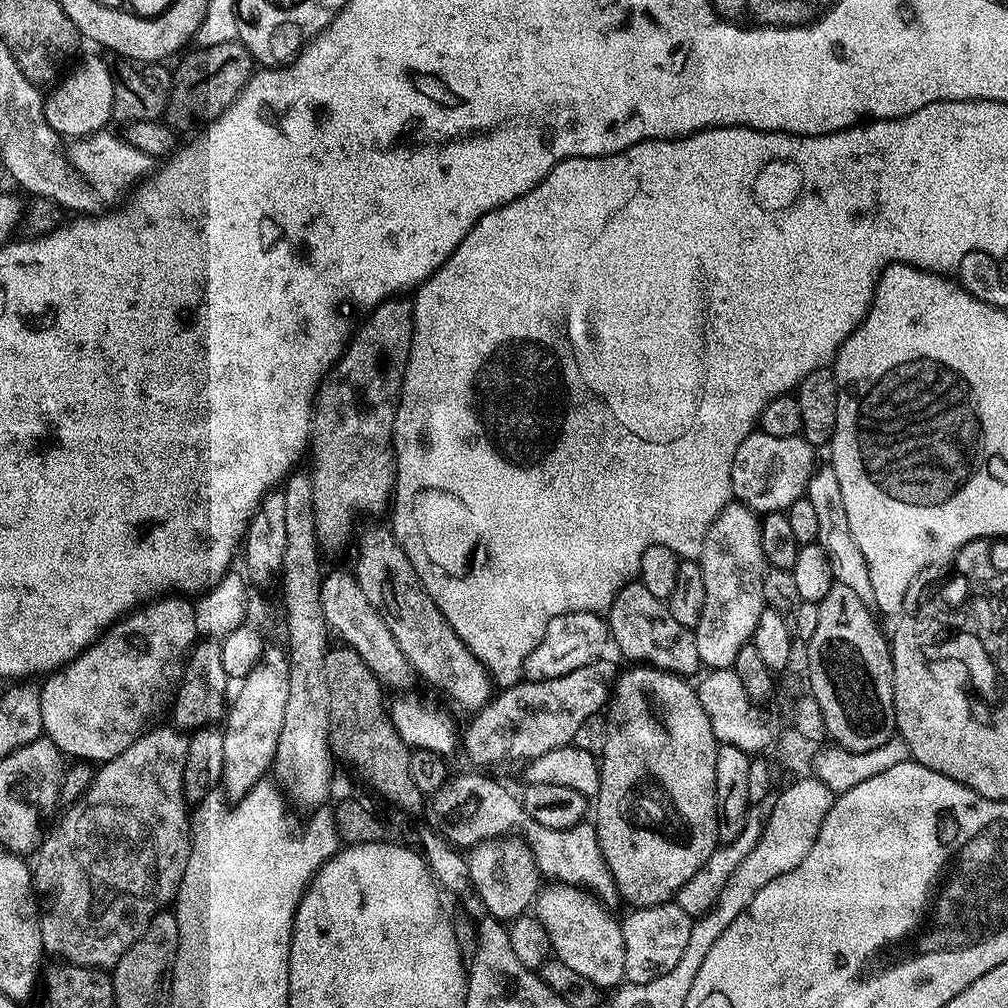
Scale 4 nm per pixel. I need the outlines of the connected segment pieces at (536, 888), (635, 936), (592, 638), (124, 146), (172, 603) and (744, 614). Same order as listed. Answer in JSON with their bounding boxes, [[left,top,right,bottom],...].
[[466,834,542,922],[620,902,694,984],[523,612,610,680],[66,130,154,201],[38,598,198,762],[694,502,766,669]]

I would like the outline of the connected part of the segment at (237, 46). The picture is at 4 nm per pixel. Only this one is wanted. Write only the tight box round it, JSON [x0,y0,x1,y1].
[162,39,254,134]

